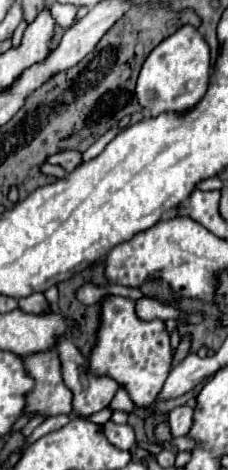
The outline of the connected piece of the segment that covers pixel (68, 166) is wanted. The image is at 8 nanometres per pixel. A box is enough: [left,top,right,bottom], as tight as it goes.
[48,151,82,173]

